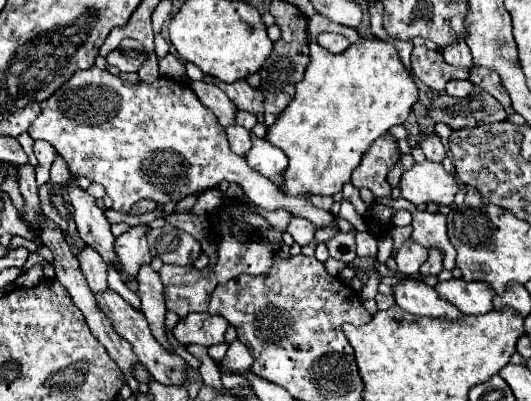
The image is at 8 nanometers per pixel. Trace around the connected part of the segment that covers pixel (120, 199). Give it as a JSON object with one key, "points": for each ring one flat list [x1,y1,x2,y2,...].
{"points":[[99,67,77,71,69,81,61,85,61,89,57,89,49,99,41,101,41,115,31,123,29,135,33,139,43,139,51,143,75,175,83,175,95,183,101,183,107,195,113,199,113,209,119,213,127,213,131,205,141,199,155,201,159,205,181,201,227,179,231,183,239,183,245,195,263,209,285,207,293,215,313,221,317,227,325,227,335,221,331,213,317,209,309,201,285,197,267,177,261,177,261,173,249,169,245,159,231,151,225,129,221,129,213,111,205,109,205,105,197,101,197,95,193,95,189,85,177,79,159,77,153,83,129,83,113,77,107,69]]}

